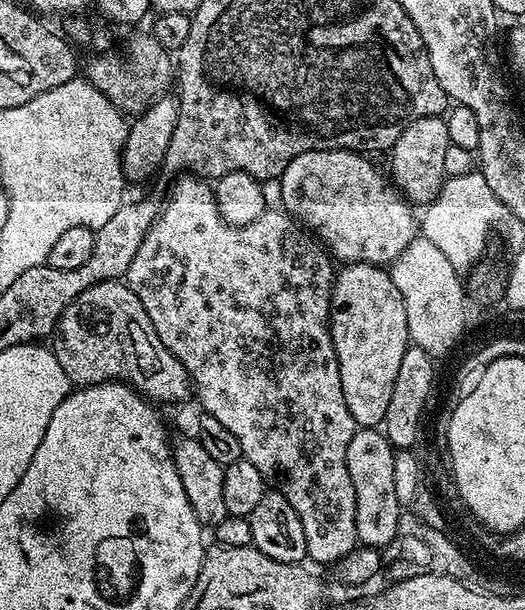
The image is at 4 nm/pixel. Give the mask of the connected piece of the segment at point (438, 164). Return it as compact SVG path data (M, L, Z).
M444 116L418 118L402 130L396 140L392 156L391 179L405 200L416 206L427 206L439 195L446 179L446 150L450 144L450 134L446 134Z

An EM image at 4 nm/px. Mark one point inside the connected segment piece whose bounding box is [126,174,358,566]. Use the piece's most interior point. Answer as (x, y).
(245, 308)

